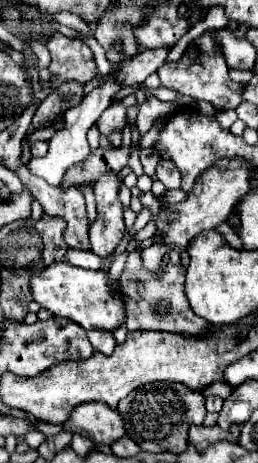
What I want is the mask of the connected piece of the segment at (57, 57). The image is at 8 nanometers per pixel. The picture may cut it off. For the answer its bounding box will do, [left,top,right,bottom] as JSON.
[45,34,96,86]

